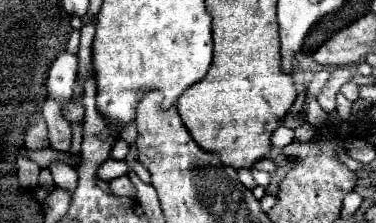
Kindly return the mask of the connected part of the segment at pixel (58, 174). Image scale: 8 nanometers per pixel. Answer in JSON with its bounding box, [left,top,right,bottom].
[48,162,78,190]

